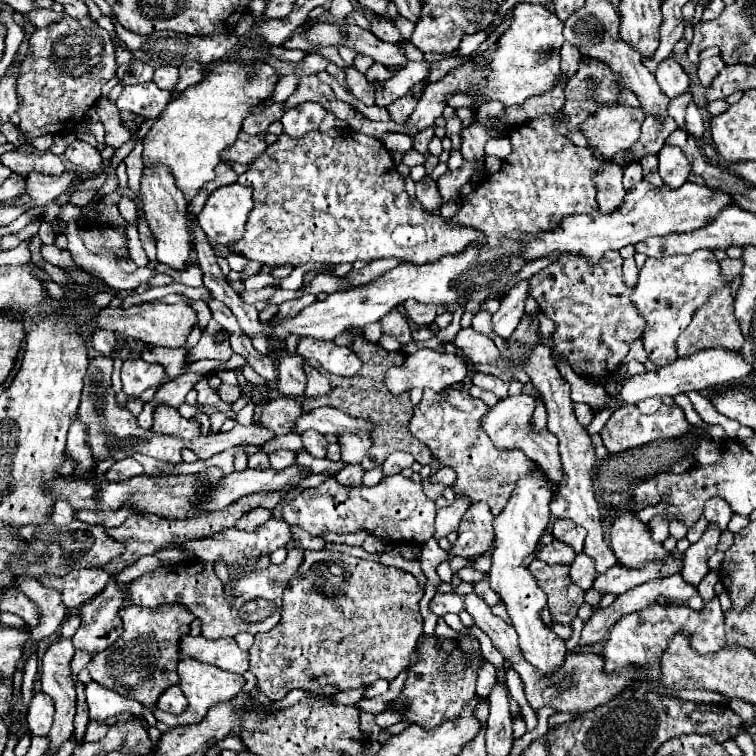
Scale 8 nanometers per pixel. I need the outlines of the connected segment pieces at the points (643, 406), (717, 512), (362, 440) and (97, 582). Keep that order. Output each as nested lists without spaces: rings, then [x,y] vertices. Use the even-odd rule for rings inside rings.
[[[650,397],[650,399],[638,401],[636,405],[638,405],[638,409],[640,409],[642,413],[656,413],[656,411],[660,409],[660,405],[662,405],[662,399],[660,399],[660,397]]]
[[[712,497],[712,499],[706,501],[706,505],[704,505],[704,517],[706,517],[708,521],[718,523],[720,529],[726,529],[732,513],[734,513],[734,511],[730,509],[730,505],[728,505],[722,497]]]
[[[366,431],[340,433],[338,445],[342,449],[342,461],[344,463],[360,463],[362,457],[368,453],[368,447],[372,445],[372,441],[370,441],[370,435]]]
[[[82,569],[82,571],[70,571],[64,577],[42,573],[36,577],[36,581],[44,587],[52,587],[61,595],[67,608],[79,608],[86,601],[90,601],[94,595],[98,595],[106,581],[108,573],[102,569]]]

